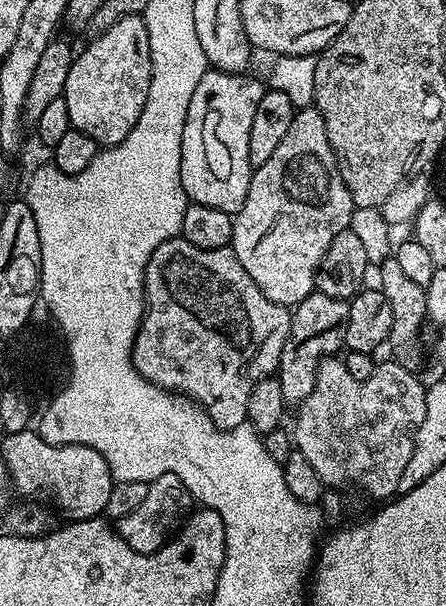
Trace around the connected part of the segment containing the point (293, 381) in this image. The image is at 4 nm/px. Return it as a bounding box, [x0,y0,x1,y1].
[277,290,348,404]

